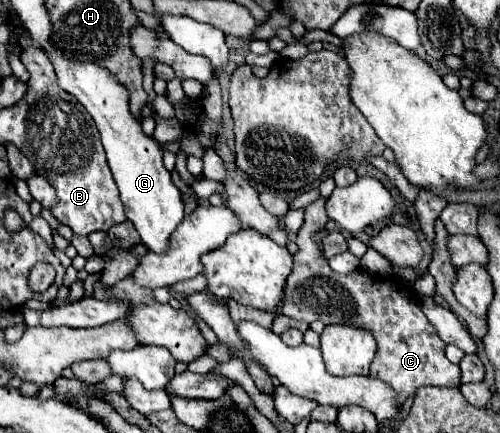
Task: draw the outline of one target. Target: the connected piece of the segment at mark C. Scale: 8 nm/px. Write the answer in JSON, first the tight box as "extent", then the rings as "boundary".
{"extent":[279,198,461,404],"boundary":[[[319,198],[305,208],[305,222],[297,232],[299,252],[293,254],[293,272],[283,288],[279,314],[305,322],[321,320],[323,324],[355,324],[357,328],[367,328],[377,342],[371,376],[387,382],[397,392],[401,404],[409,396],[415,396],[419,386],[459,386],[461,370],[457,364],[447,360],[447,344],[439,338],[437,330],[419,308],[419,302],[409,286],[369,274],[363,268],[357,268],[347,276],[329,268],[321,250],[321,238],[317,238],[327,220],[325,198]]]}

